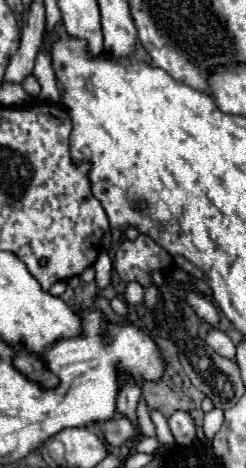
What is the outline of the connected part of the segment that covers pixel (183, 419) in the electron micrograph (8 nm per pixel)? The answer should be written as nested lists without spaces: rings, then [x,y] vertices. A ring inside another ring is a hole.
[[[176,411],[168,419],[168,427],[170,427],[170,431],[172,431],[178,445],[190,445],[194,441],[196,427],[194,427],[194,421],[192,421],[192,417],[188,413]]]

